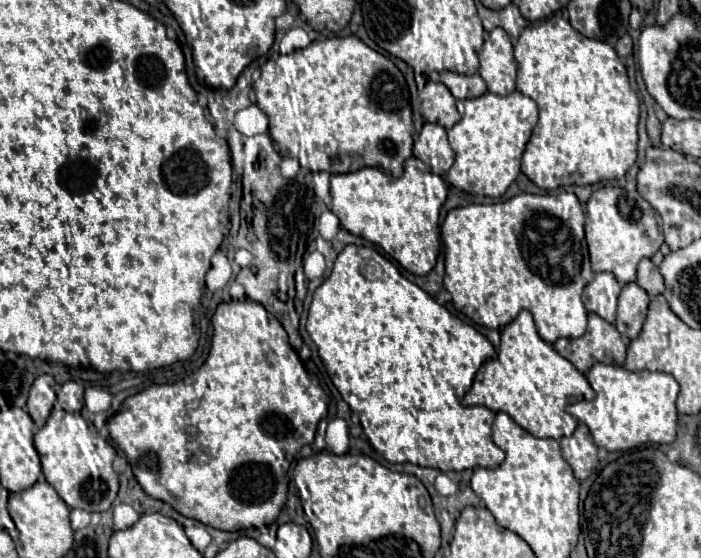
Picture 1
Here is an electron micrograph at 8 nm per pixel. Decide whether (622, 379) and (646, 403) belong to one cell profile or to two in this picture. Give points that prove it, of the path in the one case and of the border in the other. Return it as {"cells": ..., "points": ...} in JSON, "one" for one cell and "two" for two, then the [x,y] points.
{"cells":"one","points":[[645,406]]}

